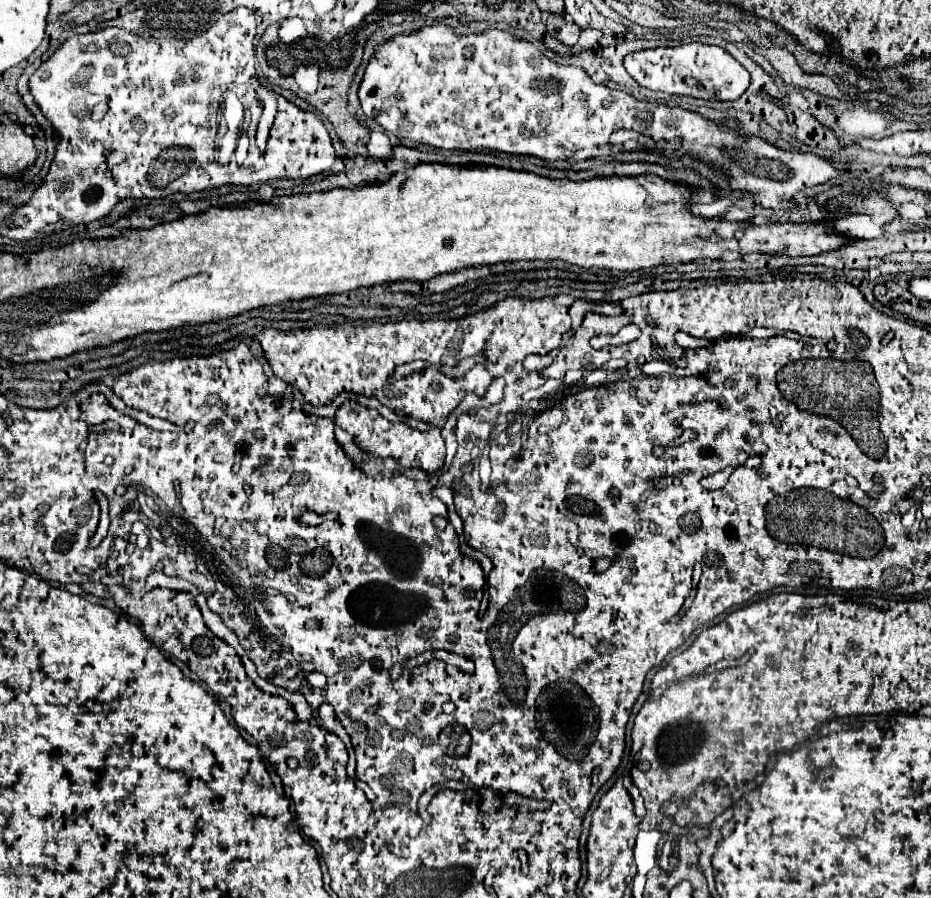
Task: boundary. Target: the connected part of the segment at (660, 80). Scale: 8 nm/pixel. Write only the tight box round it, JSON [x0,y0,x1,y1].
[623,42,749,101]

